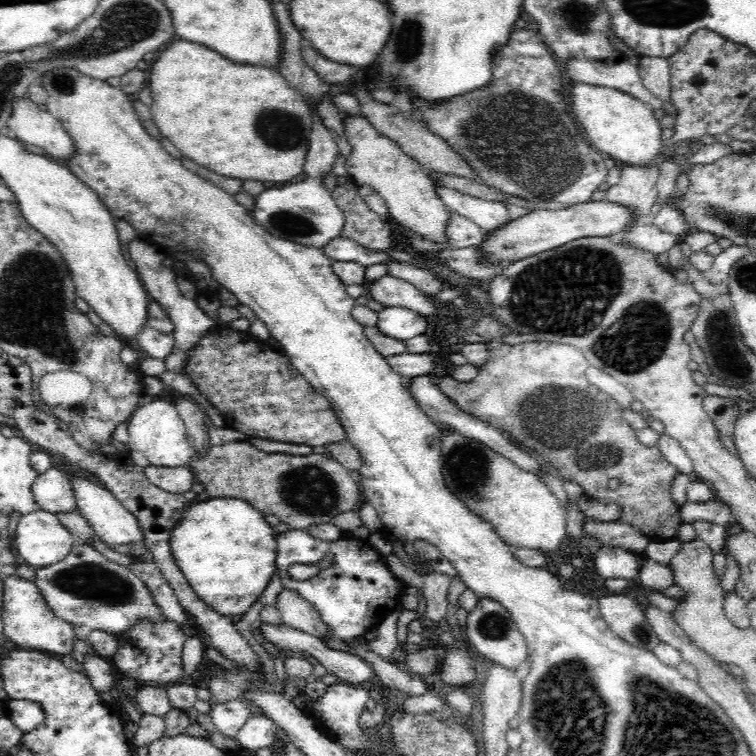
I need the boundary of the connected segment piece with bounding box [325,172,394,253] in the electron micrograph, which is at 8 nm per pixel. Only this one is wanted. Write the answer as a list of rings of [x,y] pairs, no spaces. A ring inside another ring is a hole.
[[[330,172],[325,178],[325,188],[329,190],[338,209],[345,216],[345,228],[342,230],[341,236],[356,242],[356,244],[371,252],[394,252],[390,224],[386,221],[385,217],[378,216],[368,208],[357,193],[357,186],[349,175],[340,178],[332,175],[332,172]]]

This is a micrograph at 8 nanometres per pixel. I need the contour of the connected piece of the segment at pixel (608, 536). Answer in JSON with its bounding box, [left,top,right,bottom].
[583,518,650,553]

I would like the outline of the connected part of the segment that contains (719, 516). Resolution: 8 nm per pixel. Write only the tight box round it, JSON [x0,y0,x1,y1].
[680,498,734,527]

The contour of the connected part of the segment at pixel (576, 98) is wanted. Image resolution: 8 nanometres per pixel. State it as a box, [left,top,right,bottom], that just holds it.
[568,81,662,166]

